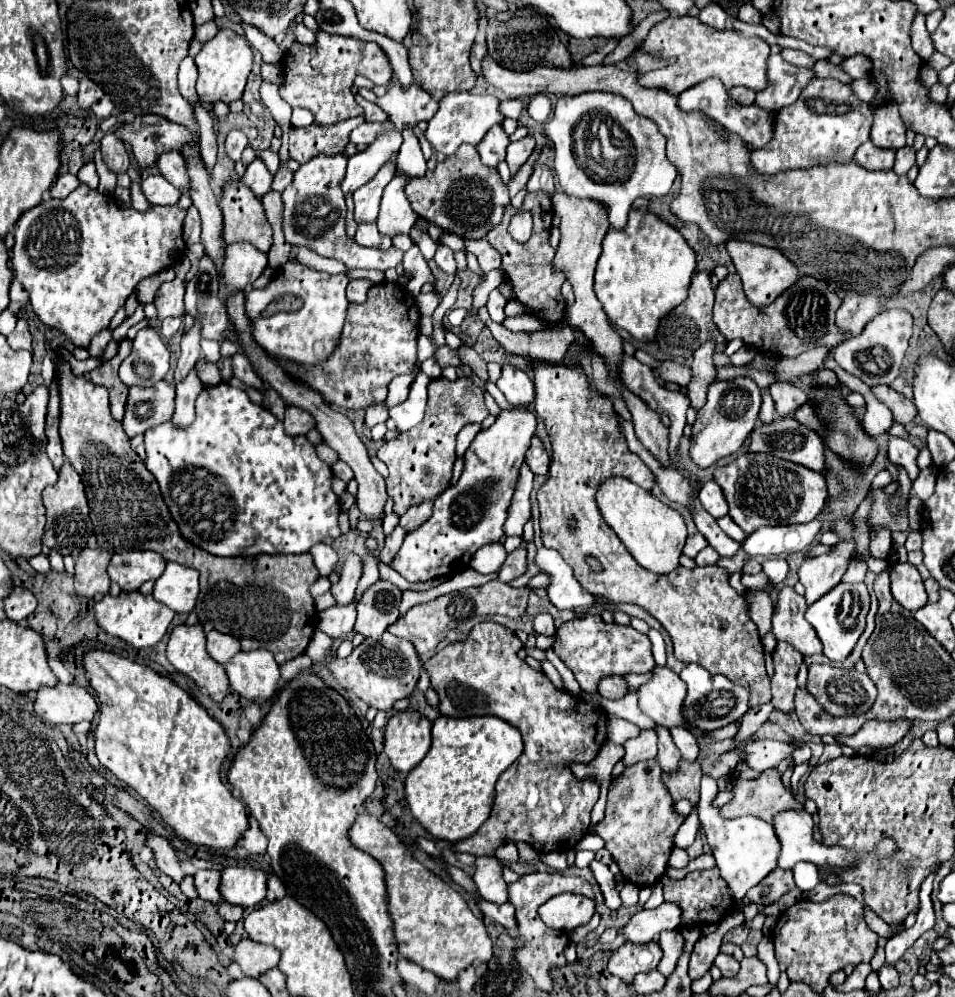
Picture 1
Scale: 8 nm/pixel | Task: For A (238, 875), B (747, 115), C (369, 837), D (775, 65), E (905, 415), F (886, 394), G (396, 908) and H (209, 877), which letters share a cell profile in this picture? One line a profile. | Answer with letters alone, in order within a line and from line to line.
A
B
C G
D
E F
H

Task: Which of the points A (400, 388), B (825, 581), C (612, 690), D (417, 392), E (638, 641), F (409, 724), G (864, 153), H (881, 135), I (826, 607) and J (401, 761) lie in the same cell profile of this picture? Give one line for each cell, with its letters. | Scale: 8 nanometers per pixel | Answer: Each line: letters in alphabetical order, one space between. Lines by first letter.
A
B
C
D
E
F J
G
H
I

